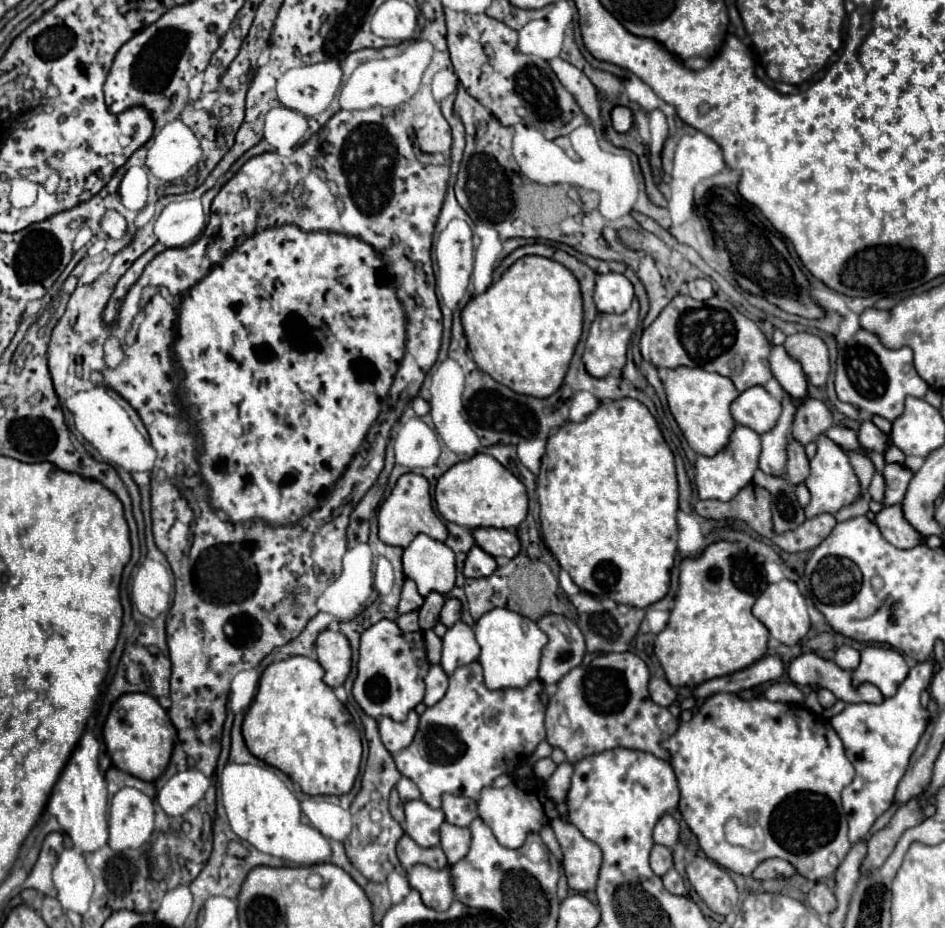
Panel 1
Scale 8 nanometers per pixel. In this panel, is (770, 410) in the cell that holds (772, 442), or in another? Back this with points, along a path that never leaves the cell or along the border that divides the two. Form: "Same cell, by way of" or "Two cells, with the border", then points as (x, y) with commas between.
Two cells, with the border (760, 436), (763, 433), (767, 433), (767, 431), (771, 431), (777, 424), (782, 413), (780, 400)

